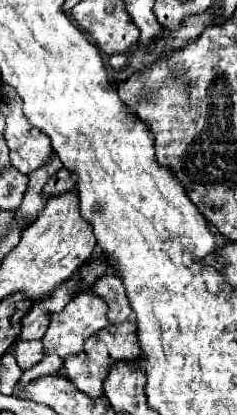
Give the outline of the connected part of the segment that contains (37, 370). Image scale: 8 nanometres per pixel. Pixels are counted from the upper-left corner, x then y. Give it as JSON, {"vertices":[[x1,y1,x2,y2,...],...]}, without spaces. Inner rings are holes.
{"vertices":[[81,291,77,297,73,297,65,309,61,313,55,313,51,317,51,323,49,323,49,329,45,333,45,337,41,339,43,345,45,345,45,357,33,365,31,369,23,371,21,379,19,379,19,387,25,387,29,381,41,377,41,375,47,375,47,373,59,373,63,369,63,361,67,355,75,355,83,349,83,341,89,339,93,333,101,331,103,327,107,327,109,321,107,321,107,307,105,307,105,301,101,301,101,297,93,291]]}

